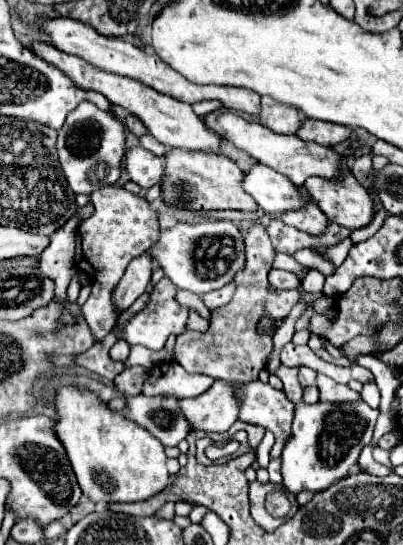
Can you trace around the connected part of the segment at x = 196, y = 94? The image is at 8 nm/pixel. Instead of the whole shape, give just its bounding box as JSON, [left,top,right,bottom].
[41,18,261,118]

